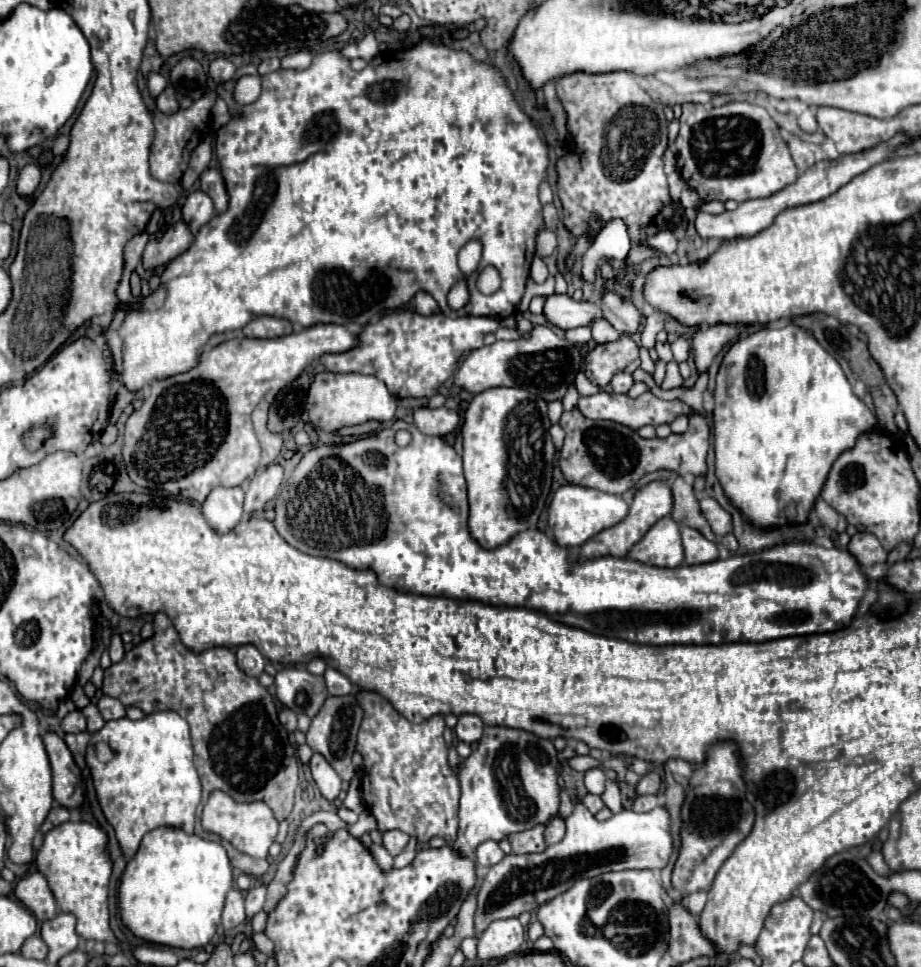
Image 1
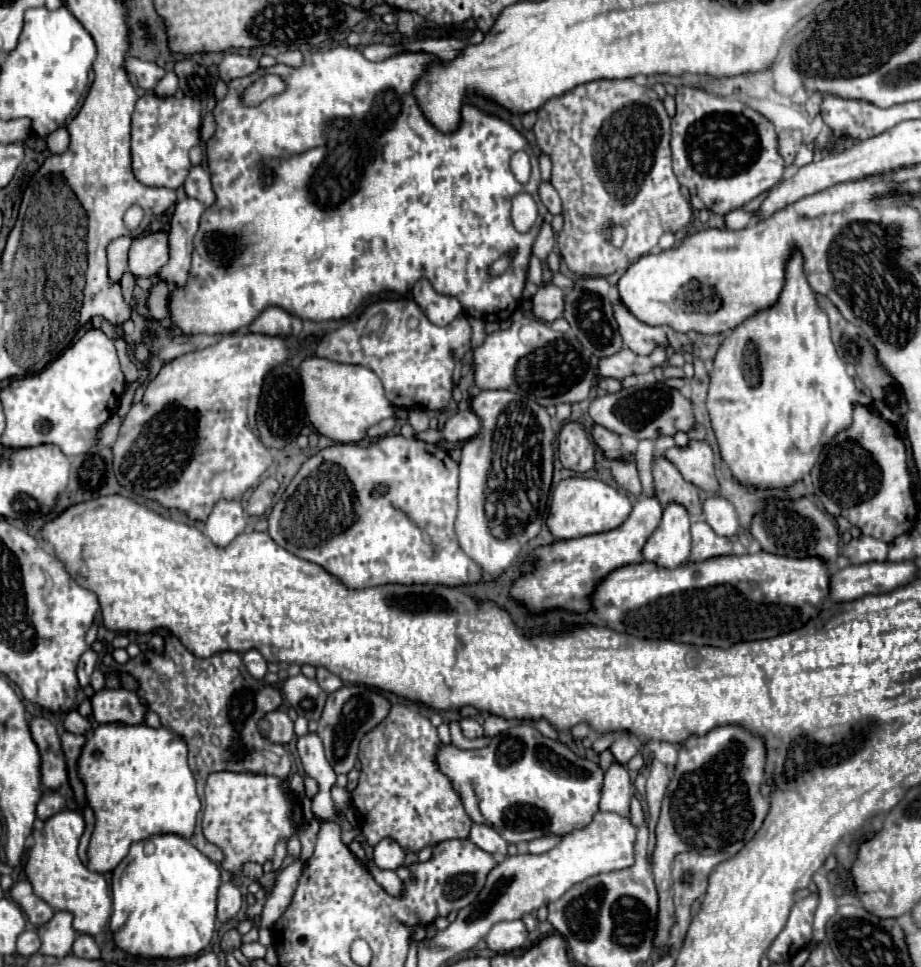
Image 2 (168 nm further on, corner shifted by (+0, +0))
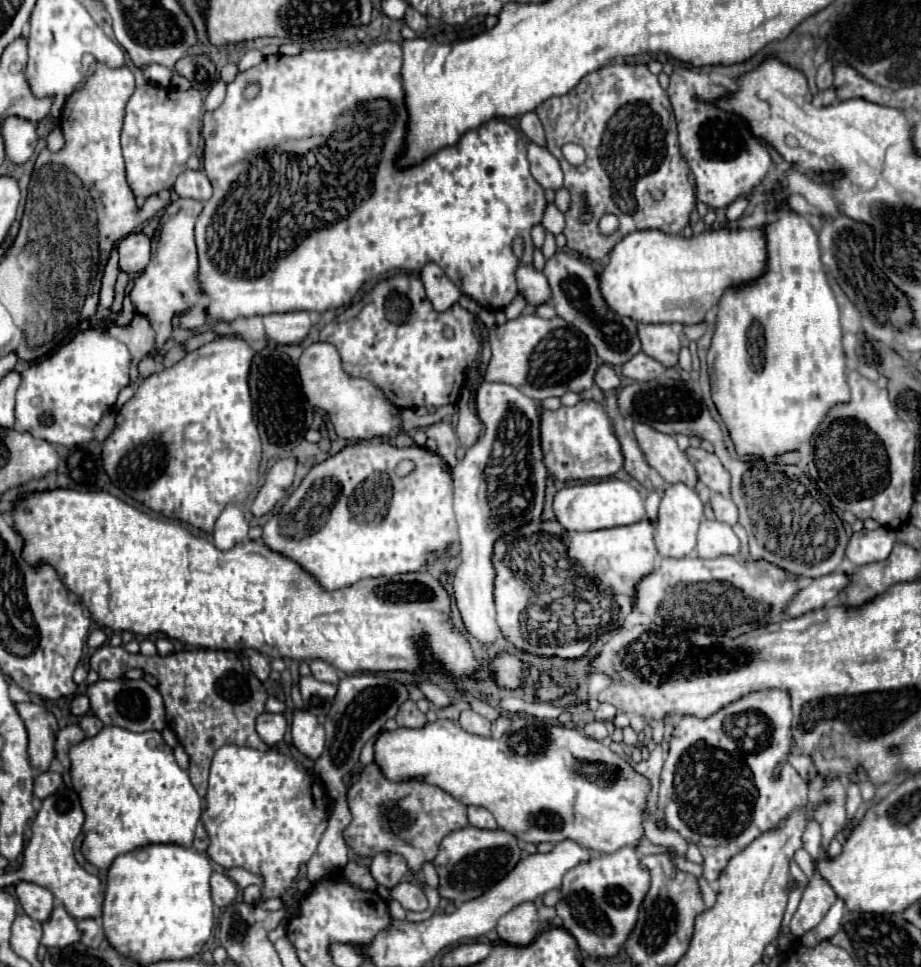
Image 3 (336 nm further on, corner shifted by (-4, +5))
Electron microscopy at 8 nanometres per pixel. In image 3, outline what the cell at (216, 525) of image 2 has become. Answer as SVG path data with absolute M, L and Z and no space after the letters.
M228 505L216 521L214 545L222 551L248 541L248 523L236 505Z

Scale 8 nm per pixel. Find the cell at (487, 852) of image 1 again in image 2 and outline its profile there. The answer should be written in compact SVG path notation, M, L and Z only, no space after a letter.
M472 824L472 830L470 830L470 836L468 836L478 848L482 848L484 852L488 854L494 854L494 856L504 856L506 854L506 848L508 848L508 842L492 828L492 826L478 826L478 824Z

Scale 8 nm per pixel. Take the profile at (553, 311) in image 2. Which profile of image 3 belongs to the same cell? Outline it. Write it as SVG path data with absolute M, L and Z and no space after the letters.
M532 263L518 265L516 269L516 283L518 291L524 295L524 299L530 305L540 305L544 301L550 301L550 287L542 271L536 271Z

